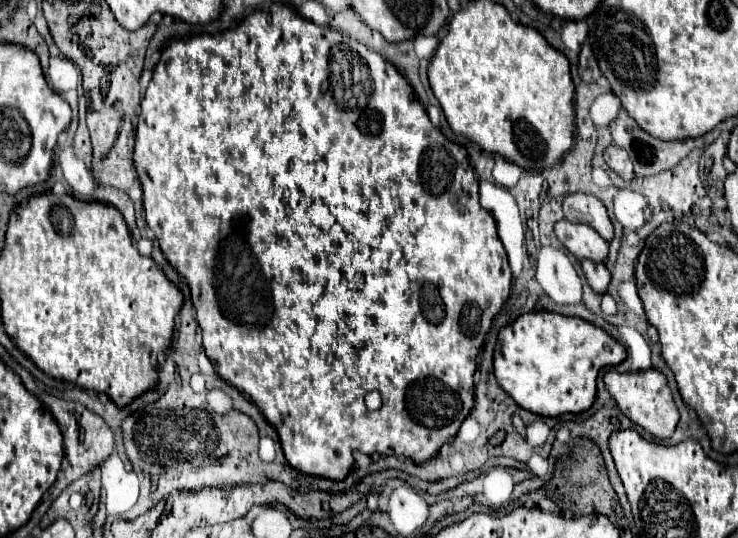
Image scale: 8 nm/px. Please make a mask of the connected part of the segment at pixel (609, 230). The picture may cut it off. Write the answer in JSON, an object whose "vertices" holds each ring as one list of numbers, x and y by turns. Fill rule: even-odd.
{"vertices":[[570,194,564,198,564,218,574,224,588,224,592,226,604,240,610,240,614,236,612,222,608,218,606,206,590,196,590,194]]}

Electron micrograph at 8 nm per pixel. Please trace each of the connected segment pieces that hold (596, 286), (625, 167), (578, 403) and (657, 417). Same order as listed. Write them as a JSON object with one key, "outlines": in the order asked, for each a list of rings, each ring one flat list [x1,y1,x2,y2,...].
{"outlines":[[[582,260,580,264,582,264,584,276,588,284,592,286,592,290,598,294,604,294,610,284,610,272,606,270,606,266,602,262,592,262,592,260]],[[608,146,608,148,604,150,604,160,606,160,606,164,608,164,618,176,622,176,624,180,632,180,632,178,634,178,632,162,630,162,626,150,622,150,622,148,618,148,618,146]],[[546,310,522,314,512,324,504,326,498,334,498,348,502,358,500,368,494,370,494,374,500,388,522,408,542,416,558,416,566,412,576,414,588,410,596,396,596,376,600,368,608,364,620,364,626,358,624,346,618,346,618,342,614,342,614,338,610,338,602,328,580,318,566,318]],[[646,370,646,372,606,372,604,384,610,396,616,400,620,412,632,420,634,424,642,426,646,432,650,432,656,438,670,438,674,434,674,428,678,424,678,408,672,400,668,380,660,370]]]}

